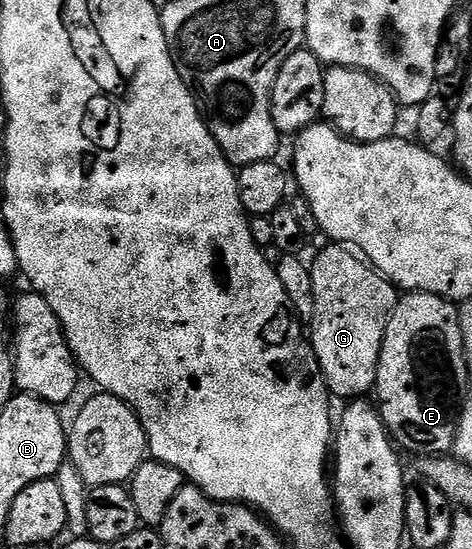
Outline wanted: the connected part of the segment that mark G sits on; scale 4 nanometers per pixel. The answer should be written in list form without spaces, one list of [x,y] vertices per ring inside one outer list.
[[[338,243],[327,246],[310,268],[314,317],[308,322],[308,340],[331,394],[362,399],[377,386],[384,331],[400,293],[357,252]]]

